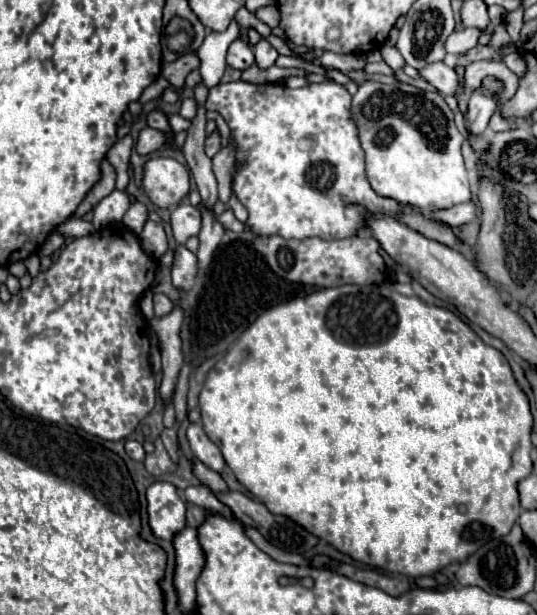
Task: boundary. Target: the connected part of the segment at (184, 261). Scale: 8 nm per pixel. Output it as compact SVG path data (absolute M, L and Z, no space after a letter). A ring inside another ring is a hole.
M177 246L173 254L173 266L171 266L173 286L179 288L181 292L189 292L195 286L198 272L197 256L185 246Z

